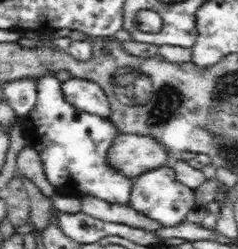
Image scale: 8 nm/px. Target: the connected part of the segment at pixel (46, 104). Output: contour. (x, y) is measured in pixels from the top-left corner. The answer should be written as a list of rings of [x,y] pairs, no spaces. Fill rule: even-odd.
[[[50,73],[35,79],[36,84],[38,84],[38,99],[35,107],[24,117],[23,134],[27,145],[38,152],[47,182],[58,193],[66,193],[77,199],[92,197],[114,205],[129,206],[134,178],[122,175],[121,171],[113,167],[108,160],[109,147],[113,145],[114,138],[120,134],[116,125],[113,125],[109,119],[91,115],[74,108],[62,94],[62,83]]]

